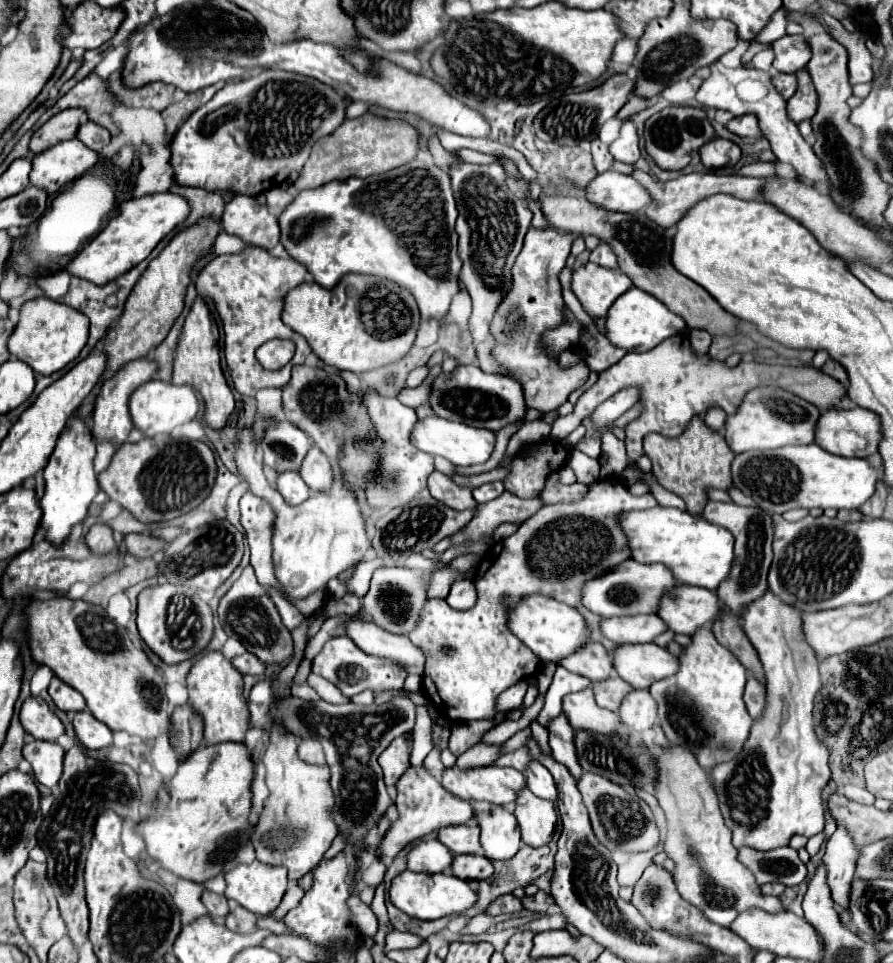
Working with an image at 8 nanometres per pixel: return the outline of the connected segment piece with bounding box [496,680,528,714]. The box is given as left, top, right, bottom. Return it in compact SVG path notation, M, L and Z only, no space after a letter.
M522 680L514 686L510 686L504 694L500 694L500 698L496 698L496 714L500 712L508 712L508 710L514 710L514 708L520 708L522 700L524 700L524 694L526 694L526 688L528 684Z

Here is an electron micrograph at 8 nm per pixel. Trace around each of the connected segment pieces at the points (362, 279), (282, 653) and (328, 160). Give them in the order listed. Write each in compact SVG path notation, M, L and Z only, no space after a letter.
M346 274L330 290L318 284L302 284L290 290L284 298L282 322L304 336L320 360L360 374L396 362L410 350L420 312L414 296L396 282L378 276Z
M246 566L242 576L234 582L234 586L226 592L226 596L220 600L218 618L228 636L236 636L248 652L258 656L262 662L282 662L292 654L292 634L282 624L280 614L268 594L268 590L258 584L254 576L254 568Z
M368 112L360 118L346 120L338 130L334 130L334 134L320 138L314 144L314 150L294 186L298 190L318 188L332 180L346 180L352 176L368 178L372 174L384 174L388 170L412 162L418 154L418 148L420 148L420 134L410 122L380 118Z

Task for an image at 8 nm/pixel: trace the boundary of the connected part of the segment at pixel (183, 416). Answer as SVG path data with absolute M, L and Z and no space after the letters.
M150 380L134 390L130 398L130 416L134 426L146 436L154 438L156 434L170 434L176 426L182 426L198 416L200 402L190 386L174 386L162 380Z

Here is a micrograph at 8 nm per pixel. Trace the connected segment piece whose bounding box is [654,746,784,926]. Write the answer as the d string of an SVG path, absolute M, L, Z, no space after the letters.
M682 746L662 748L662 752L654 756L654 762L654 796L666 816L664 852L676 864L674 882L682 898L700 906L706 918L720 926L730 926L742 910L754 906L766 912L782 912L780 900L776 896L764 896L752 872L738 860L738 850L732 846L730 830L720 814L710 772L700 768L696 756Z

